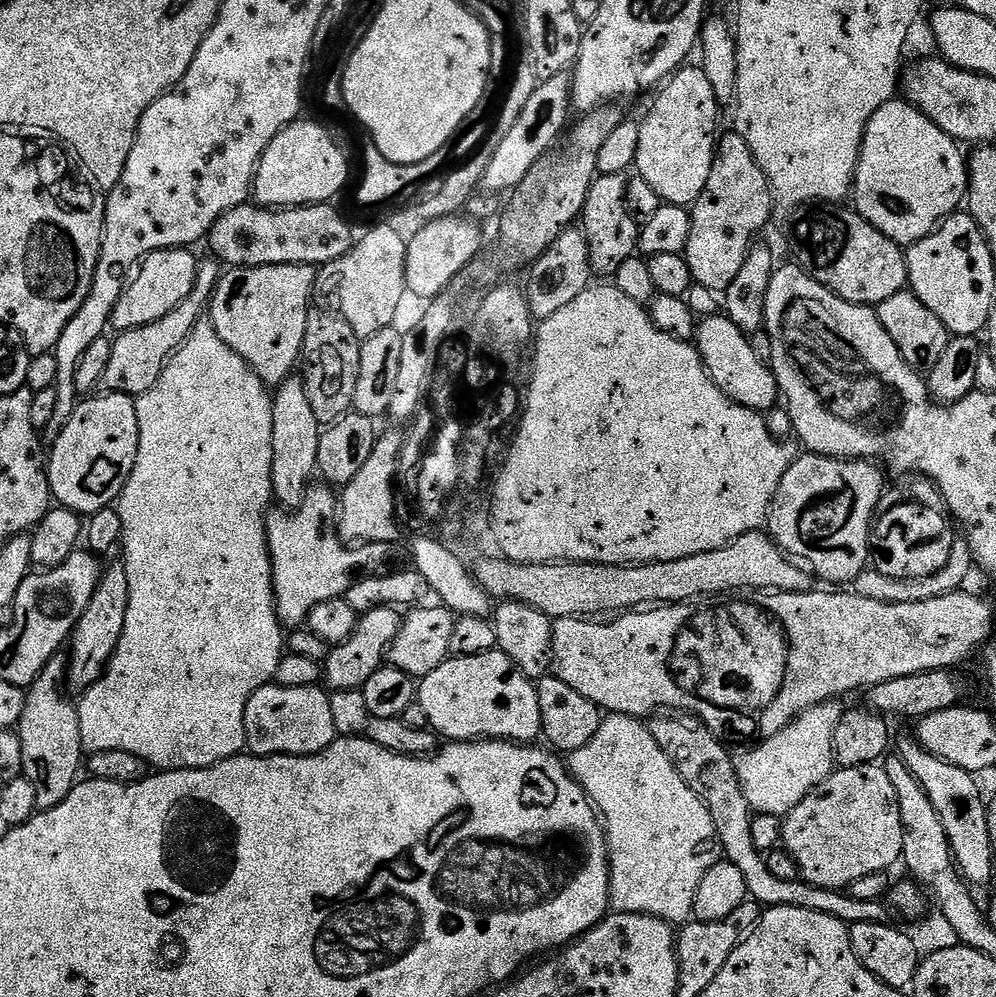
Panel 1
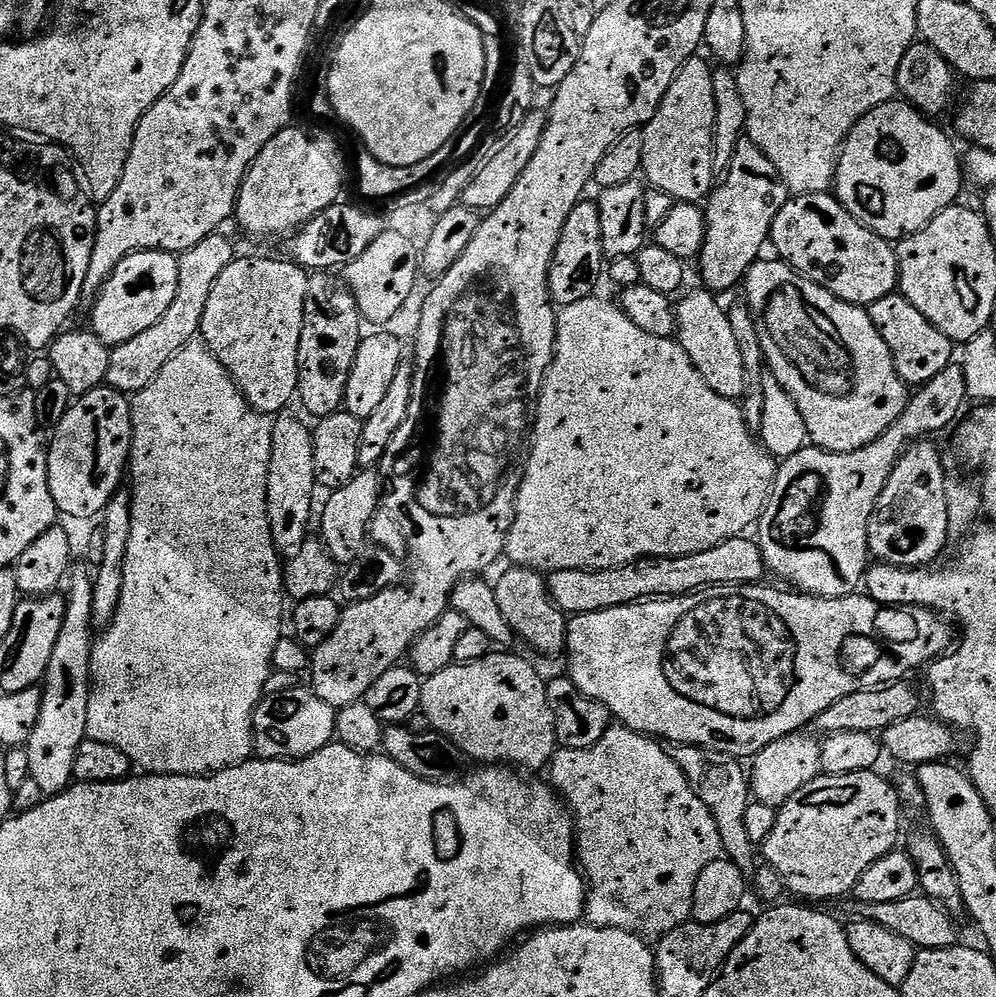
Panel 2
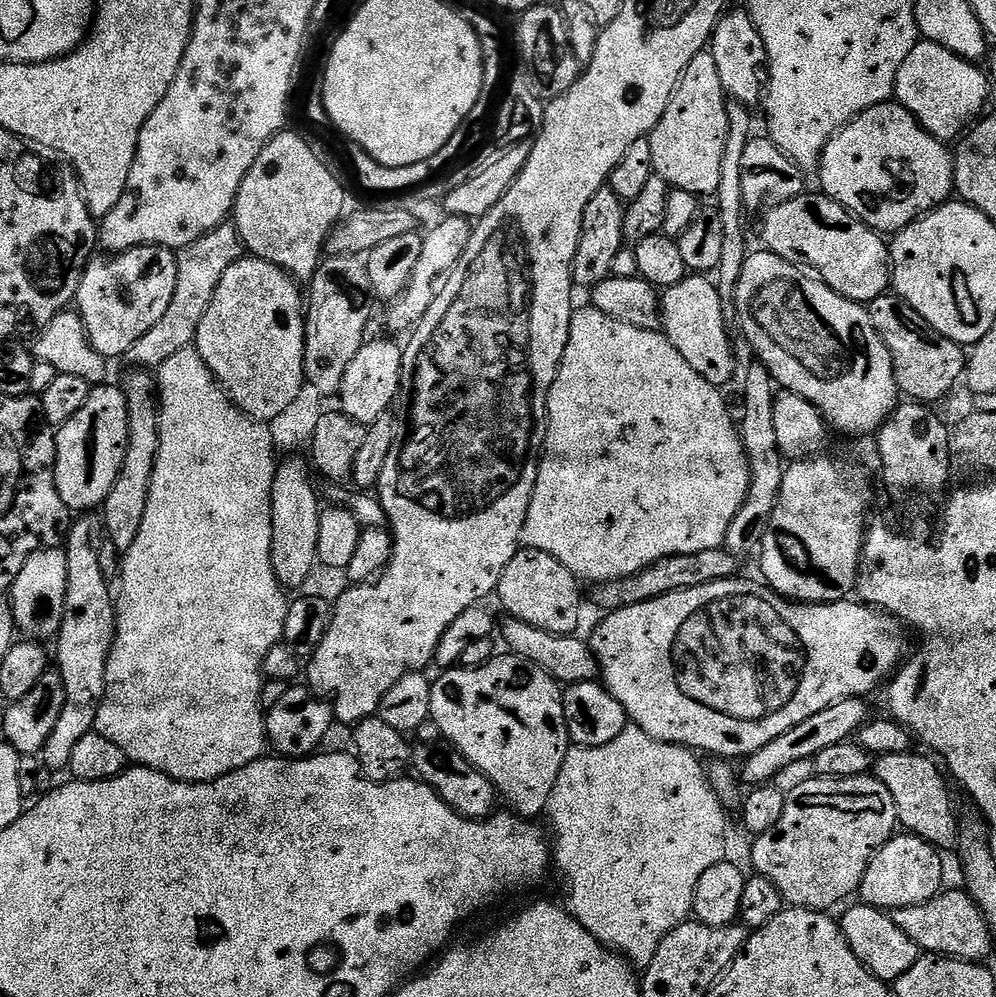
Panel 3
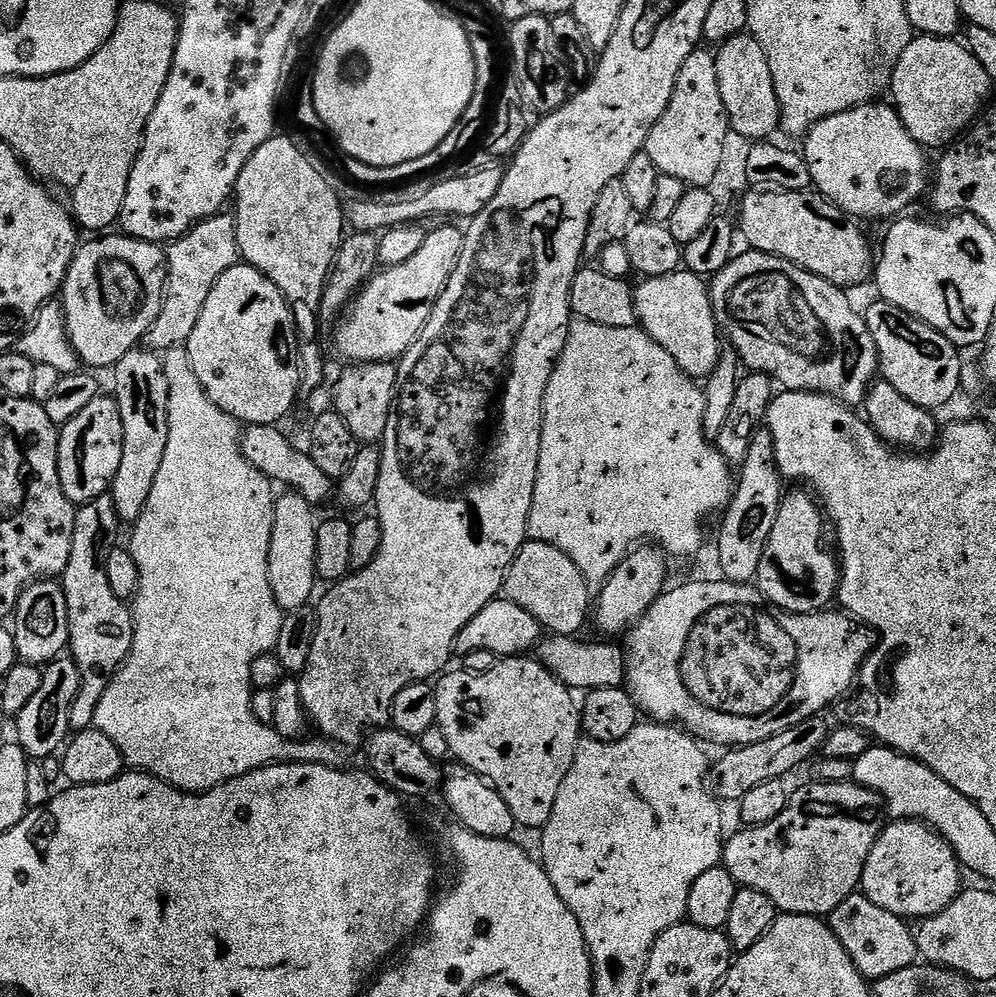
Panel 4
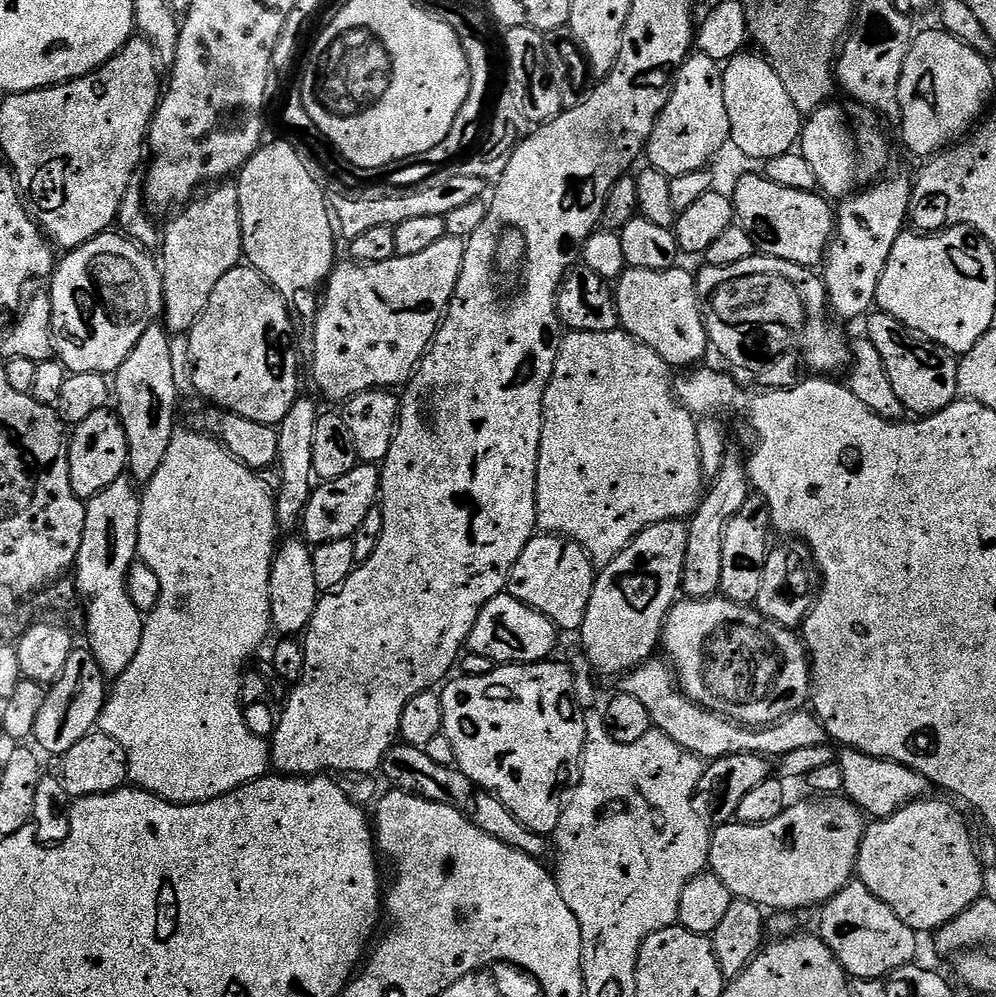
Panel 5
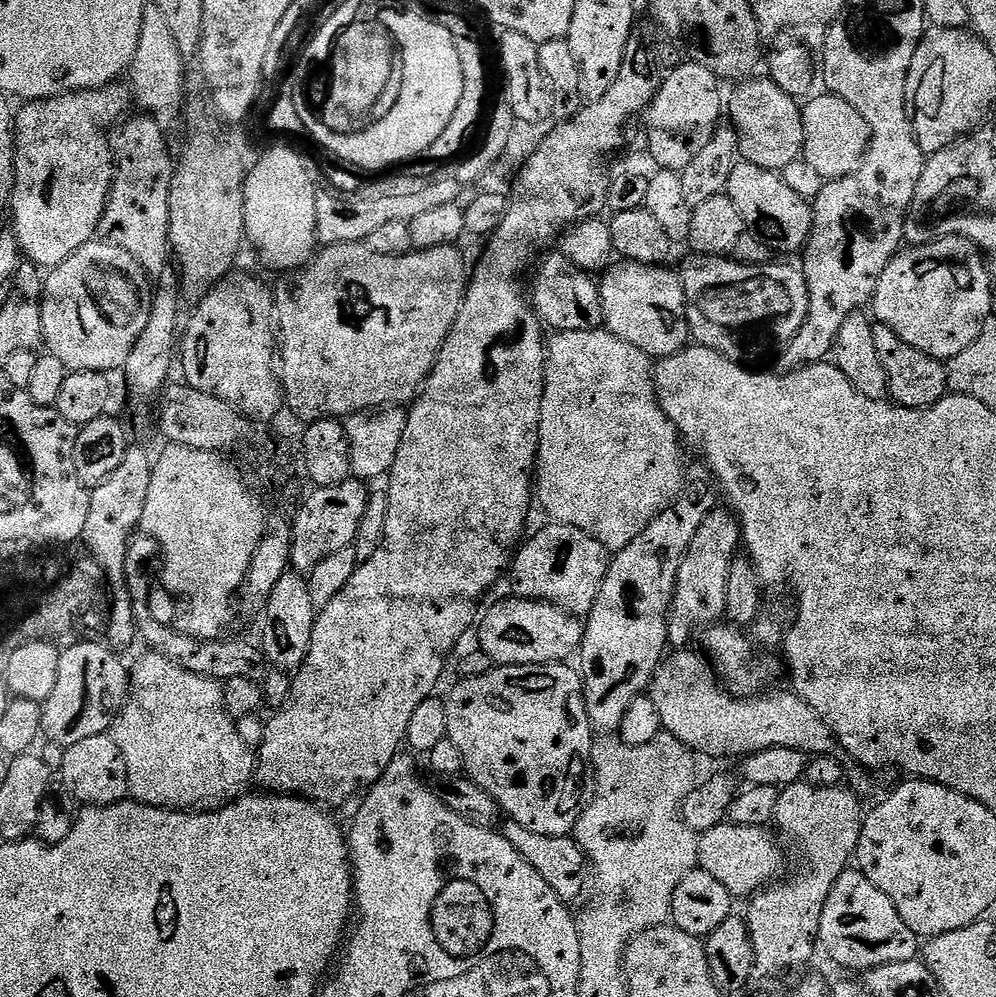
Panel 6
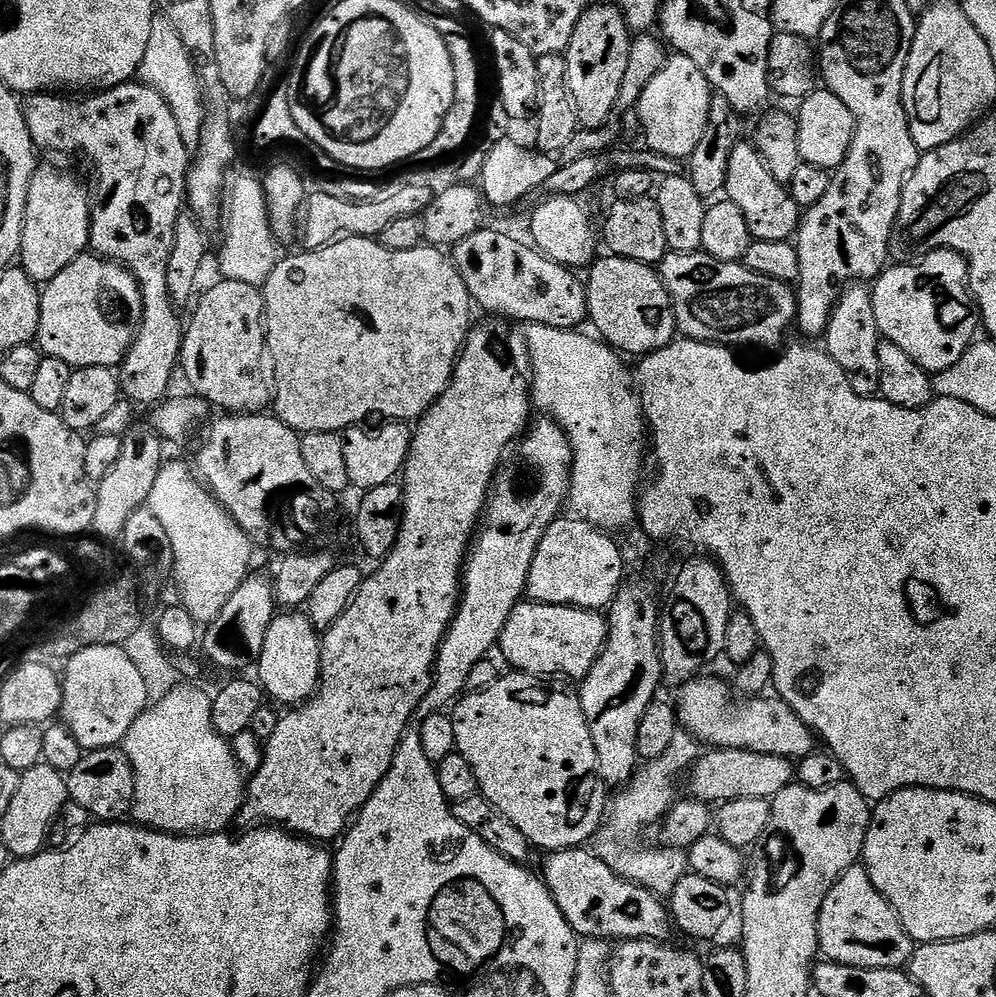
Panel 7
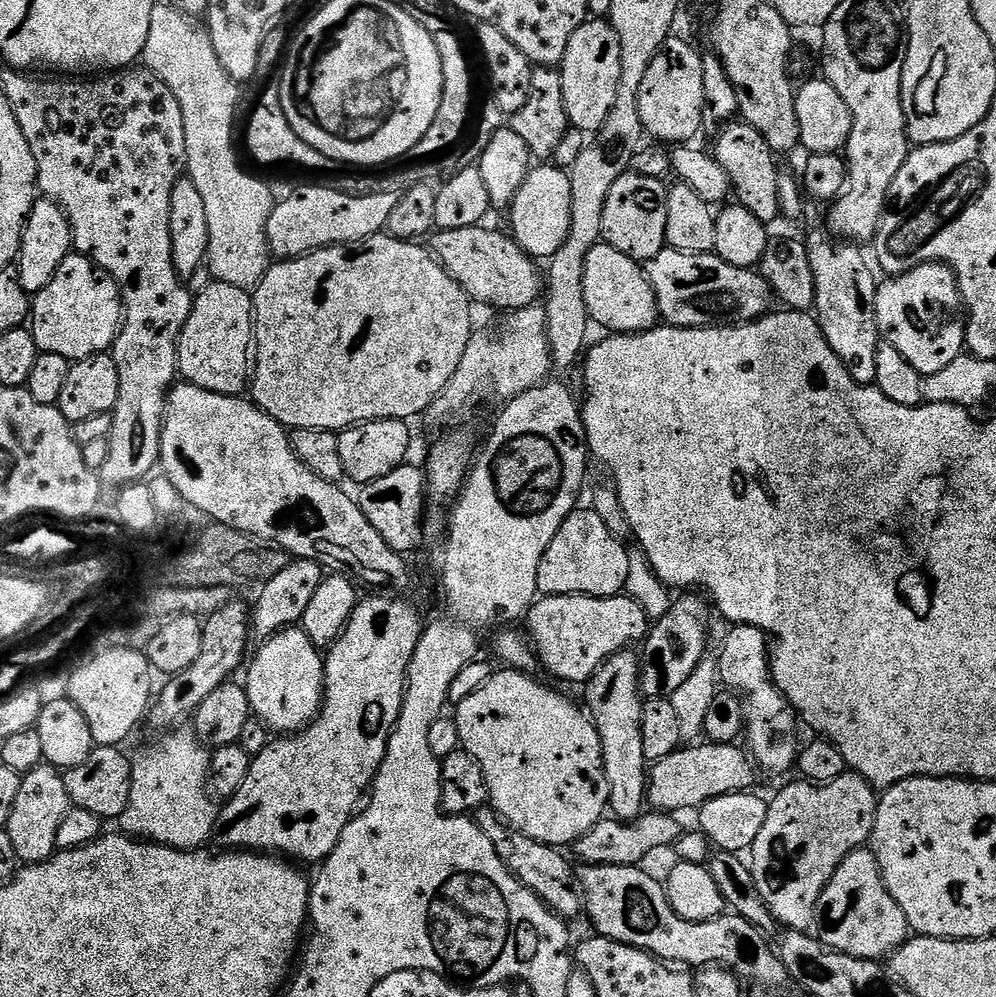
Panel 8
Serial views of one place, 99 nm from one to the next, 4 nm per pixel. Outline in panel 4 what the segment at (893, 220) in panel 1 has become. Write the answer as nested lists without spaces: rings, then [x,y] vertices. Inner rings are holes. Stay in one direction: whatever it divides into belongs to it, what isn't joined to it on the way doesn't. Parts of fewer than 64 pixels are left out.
[[[888,102],[880,103],[860,104],[842,114],[826,118],[808,132],[802,147],[802,155],[810,170],[811,187],[832,204],[837,204],[843,212],[861,221],[891,221],[907,213],[904,211],[930,188],[930,164],[928,168],[928,160],[924,157],[927,156],[926,150],[914,142],[895,107]]]

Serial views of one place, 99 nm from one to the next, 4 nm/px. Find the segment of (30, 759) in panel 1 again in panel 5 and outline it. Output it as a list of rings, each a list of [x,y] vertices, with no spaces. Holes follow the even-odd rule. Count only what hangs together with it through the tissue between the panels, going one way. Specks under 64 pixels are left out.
[[[123,475],[110,482],[106,490],[102,490],[87,501],[86,530],[82,530],[82,546],[78,550],[78,558],[74,565],[74,581],[79,599],[88,600],[84,604],[84,624],[88,627],[86,647],[94,654],[98,666],[108,678],[121,676],[126,666],[134,662],[134,654],[138,654],[138,646],[142,646],[145,617],[138,610],[138,606],[130,602],[128,593],[128,571],[133,560],[138,556],[140,497],[141,493],[137,485],[127,475]]]

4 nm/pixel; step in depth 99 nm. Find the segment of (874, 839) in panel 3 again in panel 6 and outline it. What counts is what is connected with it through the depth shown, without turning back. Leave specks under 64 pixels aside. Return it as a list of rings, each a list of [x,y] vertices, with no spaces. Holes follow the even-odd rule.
[[[725,822],[702,833],[698,843],[699,867],[706,874],[710,874],[710,878],[718,878],[718,882],[726,886],[726,890],[733,898],[740,896],[751,898],[781,875],[779,872],[782,848],[772,841],[771,834],[764,828],[751,828]]]

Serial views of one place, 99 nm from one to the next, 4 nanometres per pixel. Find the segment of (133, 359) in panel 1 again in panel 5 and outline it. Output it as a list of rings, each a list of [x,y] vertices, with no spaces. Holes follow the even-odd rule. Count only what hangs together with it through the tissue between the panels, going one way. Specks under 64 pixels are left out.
[[[232,182],[217,183],[189,200],[175,213],[168,229],[163,229],[158,263],[164,287],[162,323],[169,333],[191,333],[210,302],[210,294],[214,294],[214,286],[230,270],[241,267],[244,252],[240,189],[228,183]]]

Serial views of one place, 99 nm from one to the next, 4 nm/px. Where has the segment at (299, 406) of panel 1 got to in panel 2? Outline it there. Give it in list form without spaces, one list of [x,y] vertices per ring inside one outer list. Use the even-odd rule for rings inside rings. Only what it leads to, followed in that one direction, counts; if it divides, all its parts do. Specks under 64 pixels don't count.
[[[280,414],[272,426],[272,453],[268,471],[268,517],[272,541],[281,557],[290,558],[299,552],[304,541],[309,539],[308,523],[313,523],[312,499],[318,493],[314,478],[313,429],[307,428],[296,416]]]

